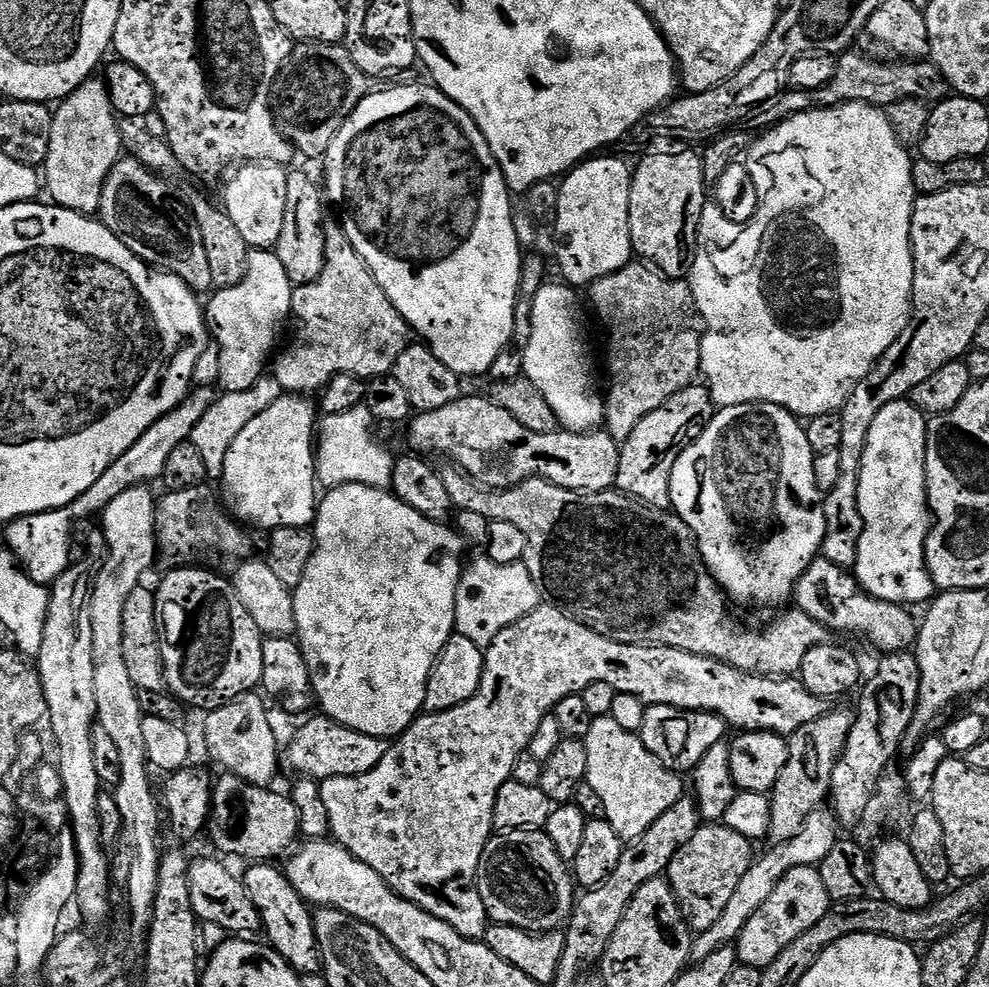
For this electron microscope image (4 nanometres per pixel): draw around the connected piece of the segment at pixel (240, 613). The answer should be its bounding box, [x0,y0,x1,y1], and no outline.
[155,566,265,713]

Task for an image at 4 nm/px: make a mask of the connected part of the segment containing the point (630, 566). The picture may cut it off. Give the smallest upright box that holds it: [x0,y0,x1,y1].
[442,466,830,678]

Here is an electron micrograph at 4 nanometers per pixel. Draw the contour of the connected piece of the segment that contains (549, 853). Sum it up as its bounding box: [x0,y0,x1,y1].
[476,830,578,934]

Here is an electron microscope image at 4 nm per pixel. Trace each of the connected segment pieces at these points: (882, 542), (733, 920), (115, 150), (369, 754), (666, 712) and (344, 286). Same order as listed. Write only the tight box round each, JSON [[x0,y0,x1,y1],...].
[[854,399,934,605],[692,810,838,962],[42,79,121,213],[282,714,389,782],[638,704,725,774],[274,219,410,394]]

